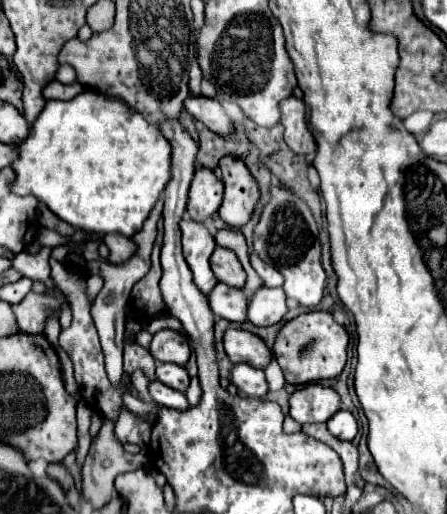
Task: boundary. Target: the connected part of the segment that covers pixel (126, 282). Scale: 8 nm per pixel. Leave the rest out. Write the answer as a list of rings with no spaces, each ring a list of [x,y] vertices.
[[[162,198],[156,202],[156,208],[152,208],[152,216],[148,216],[148,220],[144,222],[144,228],[132,238],[132,242],[136,244],[136,252],[134,256],[130,256],[124,264],[110,264],[104,260],[96,260],[90,262],[90,270],[92,274],[98,274],[104,278],[104,288],[100,290],[96,302],[92,304],[92,318],[100,336],[100,344],[102,344],[102,352],[104,352],[104,360],[106,360],[106,372],[108,378],[112,378],[112,382],[120,382],[122,376],[122,348],[124,348],[124,308],[128,304],[130,298],[130,290],[132,286],[144,278],[148,274],[150,268],[150,252],[154,246],[154,238],[156,238],[156,224],[162,216]]]

